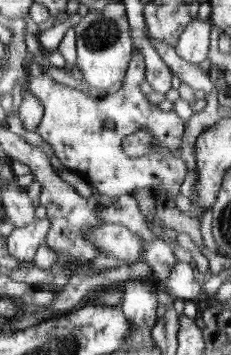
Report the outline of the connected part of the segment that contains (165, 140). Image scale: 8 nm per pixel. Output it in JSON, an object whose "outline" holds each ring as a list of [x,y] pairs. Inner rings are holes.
{"outline":[[[137,48],[123,83],[101,99],[93,99],[79,92],[77,88],[59,83],[52,78],[49,71],[41,76],[29,77],[26,81],[29,91],[43,103],[44,116],[37,126],[37,134],[53,148],[53,153],[64,167],[85,176],[96,196],[137,195],[146,190],[175,201],[185,180],[187,166],[181,160],[179,150],[184,122],[175,111],[161,110],[157,104],[151,104],[147,100],[141,92],[141,82],[145,78],[144,56]],[[107,120],[113,120],[113,130],[105,128]],[[139,130],[151,132],[159,148],[169,149],[171,153],[164,155],[153,149],[151,153],[143,154],[143,157],[127,156],[123,153],[123,138]]]}

